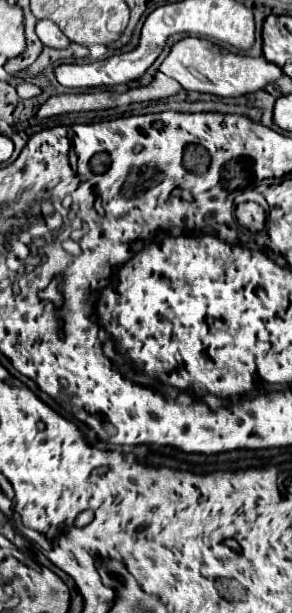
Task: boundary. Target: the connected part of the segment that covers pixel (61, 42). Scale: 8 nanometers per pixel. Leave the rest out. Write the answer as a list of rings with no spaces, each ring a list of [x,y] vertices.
[[[38,21],[36,23],[36,33],[40,37],[40,41],[46,45],[46,47],[52,47],[52,49],[66,49],[70,45],[70,39],[60,31],[58,25],[54,25],[52,21]]]

